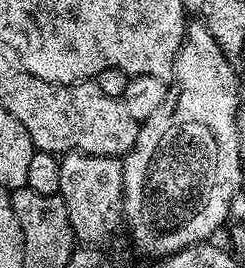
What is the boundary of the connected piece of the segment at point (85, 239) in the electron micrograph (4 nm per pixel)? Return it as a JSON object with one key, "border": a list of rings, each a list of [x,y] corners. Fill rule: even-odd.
{"border":[[[67,153],[60,158],[56,192],[65,200],[74,238],[89,247],[101,244],[123,225],[121,200],[125,198],[124,164],[116,157],[100,157],[90,153]]]}

